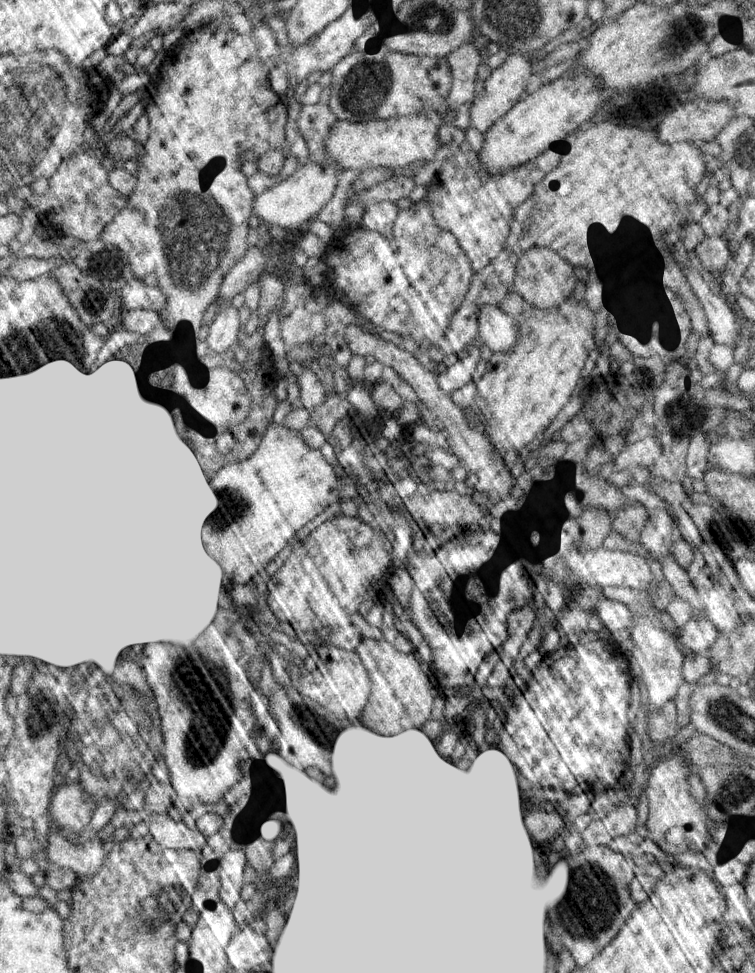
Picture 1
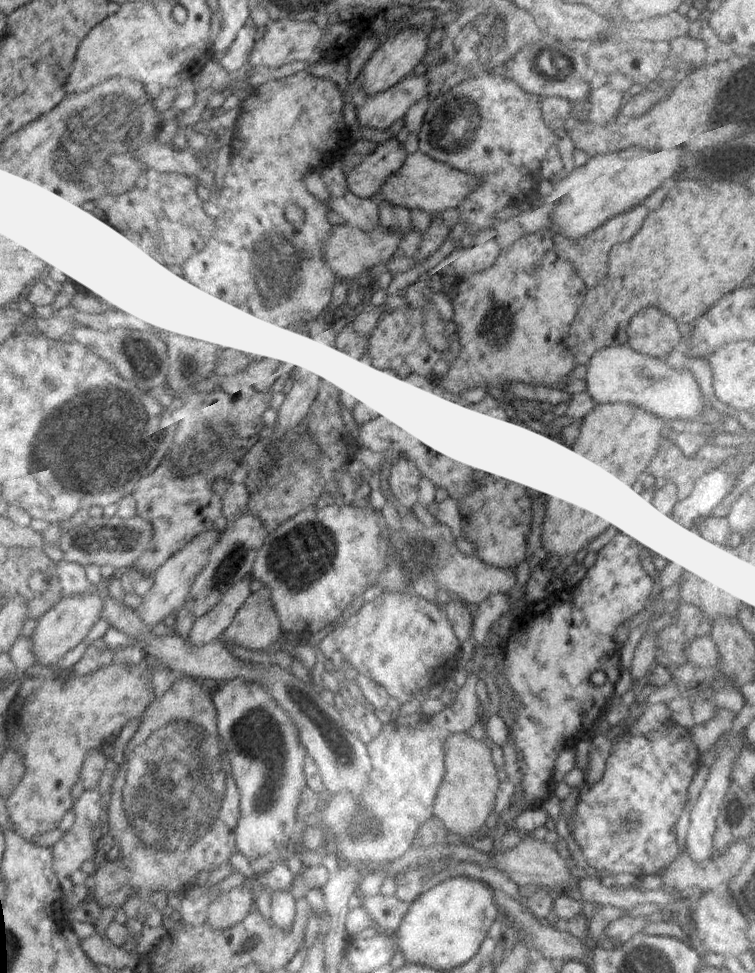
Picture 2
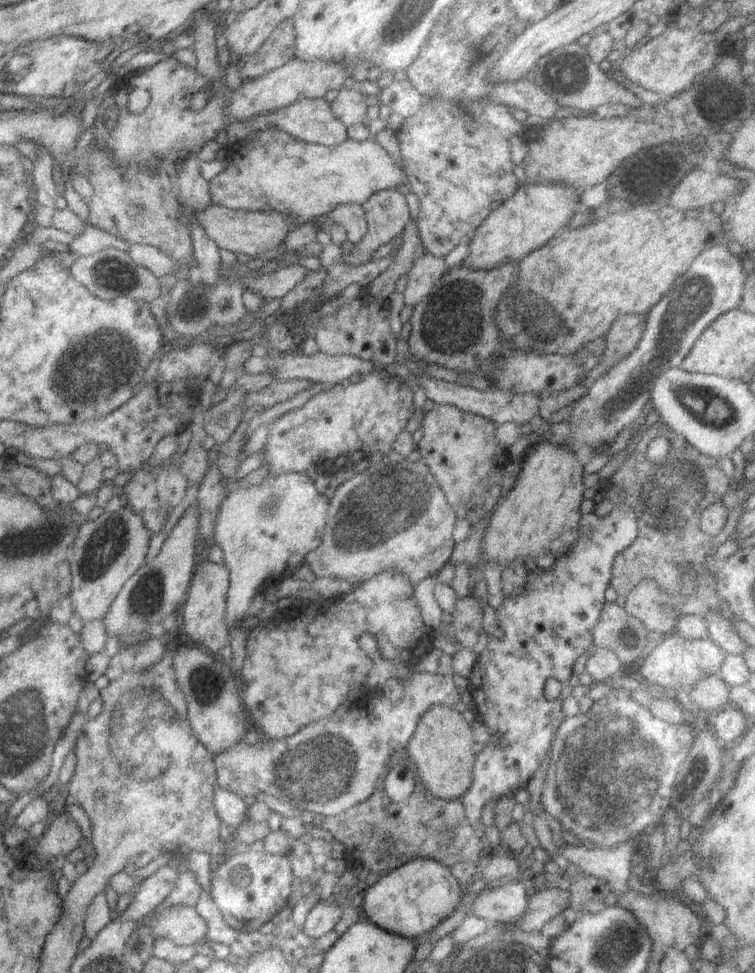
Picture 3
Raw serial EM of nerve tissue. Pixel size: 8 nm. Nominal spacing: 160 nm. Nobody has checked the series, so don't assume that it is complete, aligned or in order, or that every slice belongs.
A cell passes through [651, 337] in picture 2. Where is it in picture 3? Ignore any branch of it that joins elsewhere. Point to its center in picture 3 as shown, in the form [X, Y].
[621, 338]

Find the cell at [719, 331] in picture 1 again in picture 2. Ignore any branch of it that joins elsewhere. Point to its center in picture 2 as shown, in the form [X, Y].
[754, 313]

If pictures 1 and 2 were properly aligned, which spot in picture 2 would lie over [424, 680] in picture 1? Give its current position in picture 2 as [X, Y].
[484, 753]

